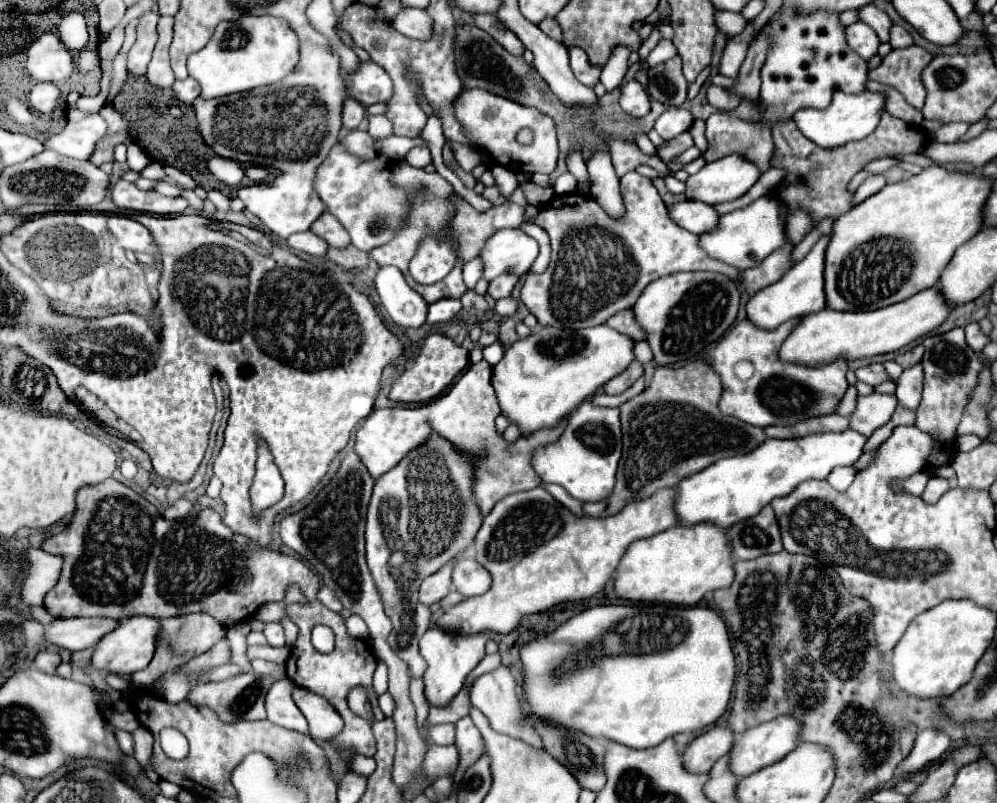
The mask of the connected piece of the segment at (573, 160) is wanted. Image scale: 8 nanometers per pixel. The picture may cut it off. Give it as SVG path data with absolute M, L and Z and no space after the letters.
M580 152L568 156L568 170L576 176L580 194L588 194L588 190L584 190L584 188L588 188L588 172L586 172L586 164L584 164L584 158Z

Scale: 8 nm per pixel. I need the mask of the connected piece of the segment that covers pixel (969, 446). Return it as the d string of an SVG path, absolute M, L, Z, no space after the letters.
M964 434L964 436L960 436L958 440L956 440L956 448L960 450L960 452L970 452L970 450L974 450L976 446L980 446L980 438L976 436L976 434Z

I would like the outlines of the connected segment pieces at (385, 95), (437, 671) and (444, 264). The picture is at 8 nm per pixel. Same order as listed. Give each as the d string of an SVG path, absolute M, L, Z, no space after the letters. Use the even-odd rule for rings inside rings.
M362 62L352 74L346 74L346 92L364 106L392 98L390 76L374 62Z
M430 628L420 640L420 654L428 662L424 674L424 694L430 706L446 706L462 688L464 678L478 666L484 658L484 646L488 642L486 634L450 634L440 628Z
M426 238L410 262L410 274L418 284L434 284L452 270L454 262L456 252L448 242Z

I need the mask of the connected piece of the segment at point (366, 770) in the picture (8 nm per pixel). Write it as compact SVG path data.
M354 756L354 760L348 764L348 770L356 772L356 774L364 774L364 776L370 776L375 768L374 758L364 758L364 756Z

